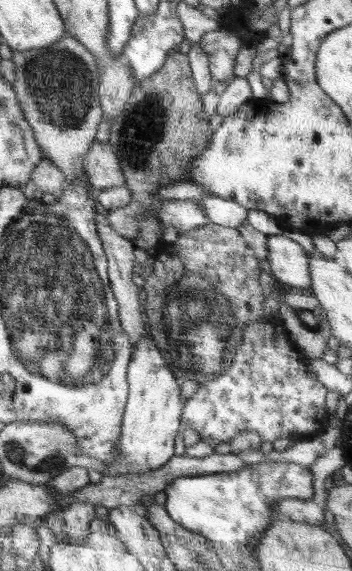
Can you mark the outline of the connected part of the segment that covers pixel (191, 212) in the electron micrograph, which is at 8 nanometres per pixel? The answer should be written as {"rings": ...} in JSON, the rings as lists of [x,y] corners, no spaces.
{"rings":[[[196,200],[162,202],[156,212],[163,230],[170,226],[181,233],[211,223]]]}

